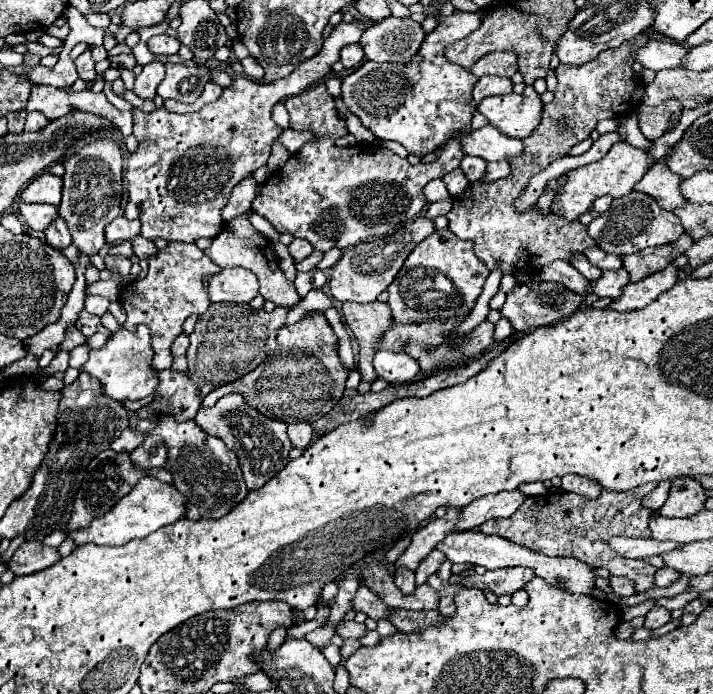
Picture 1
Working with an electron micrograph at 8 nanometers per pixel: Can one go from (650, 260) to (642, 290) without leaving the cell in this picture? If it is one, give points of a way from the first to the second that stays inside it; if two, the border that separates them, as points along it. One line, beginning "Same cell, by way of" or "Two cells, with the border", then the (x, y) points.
Two cells, with the border (631, 281), (643, 280), (646, 276), (662, 271), (668, 264), (674, 263)

